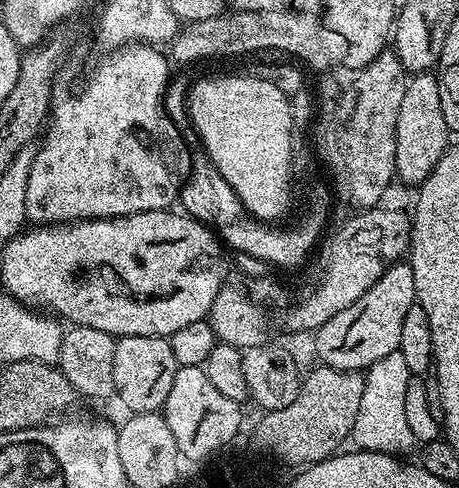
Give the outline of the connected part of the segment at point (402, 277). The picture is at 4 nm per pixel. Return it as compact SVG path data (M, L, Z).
M400 260L387 268L382 276L349 308L337 312L319 329L315 335L318 361L335 370L366 371L367 367L377 364L381 356L399 349L401 344L401 327L409 308L417 304L413 268L410 261Z

